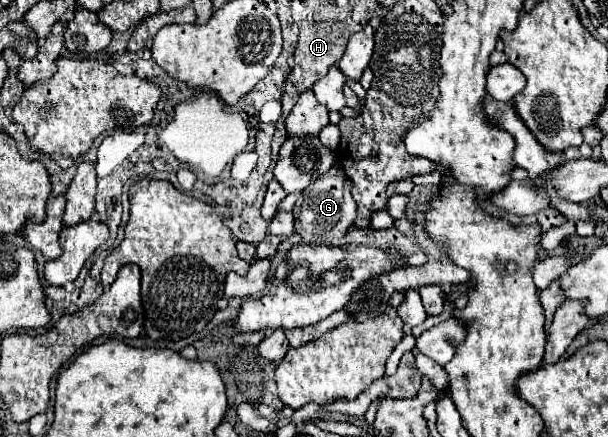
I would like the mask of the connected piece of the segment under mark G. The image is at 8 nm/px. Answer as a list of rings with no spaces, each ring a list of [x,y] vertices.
[[[334,165],[328,173],[318,177],[308,189],[304,189],[304,199],[298,199],[294,205],[294,217],[296,217],[296,233],[302,235],[306,243],[334,243],[338,237],[342,237],[350,223],[354,223],[356,217],[356,201],[352,199],[352,181],[344,173],[340,165]]]

